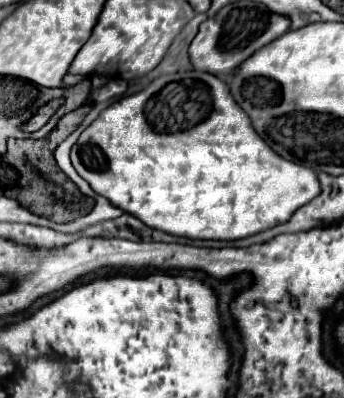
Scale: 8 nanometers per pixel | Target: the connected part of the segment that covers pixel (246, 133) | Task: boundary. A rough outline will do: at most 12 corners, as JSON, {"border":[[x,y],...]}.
{"border":[[163,75],[71,161],[149,227],[235,241],[319,195],[229,85]]}

